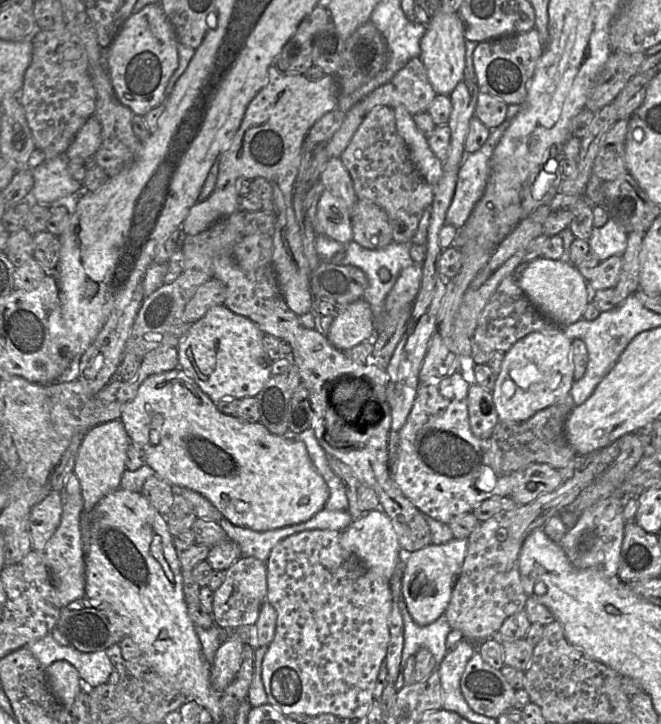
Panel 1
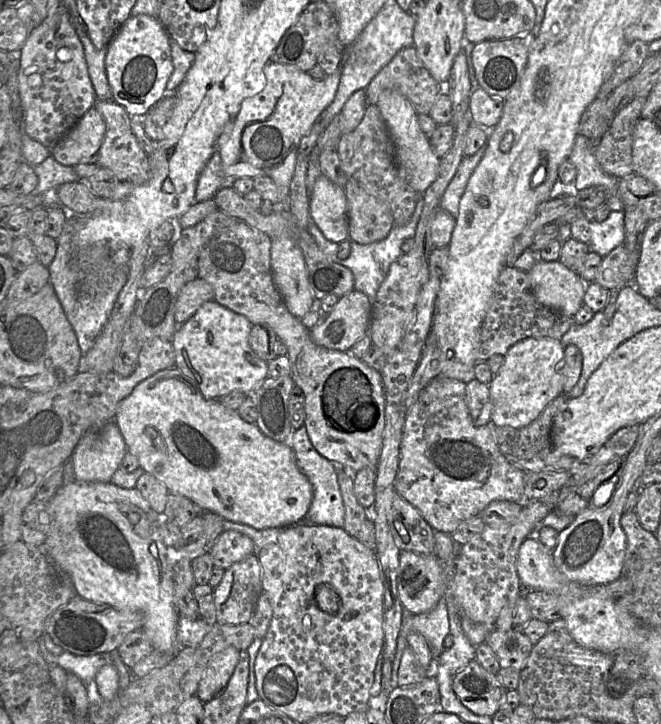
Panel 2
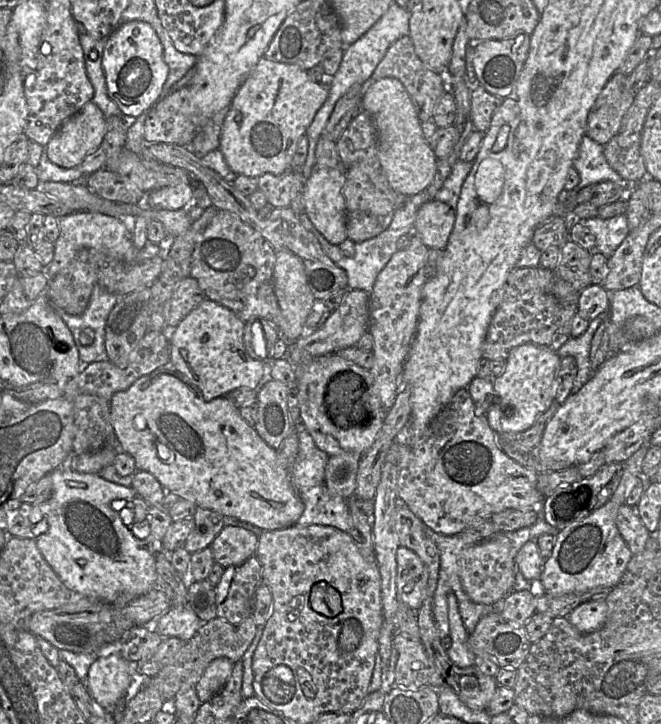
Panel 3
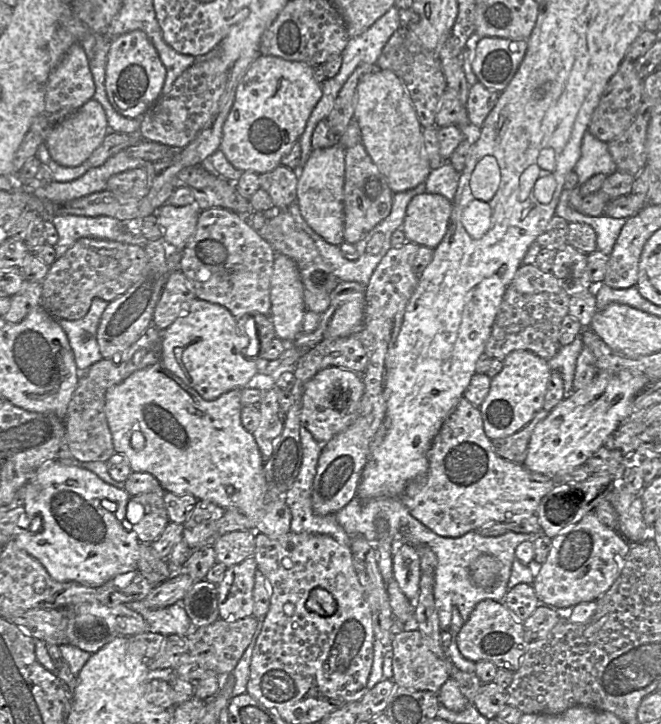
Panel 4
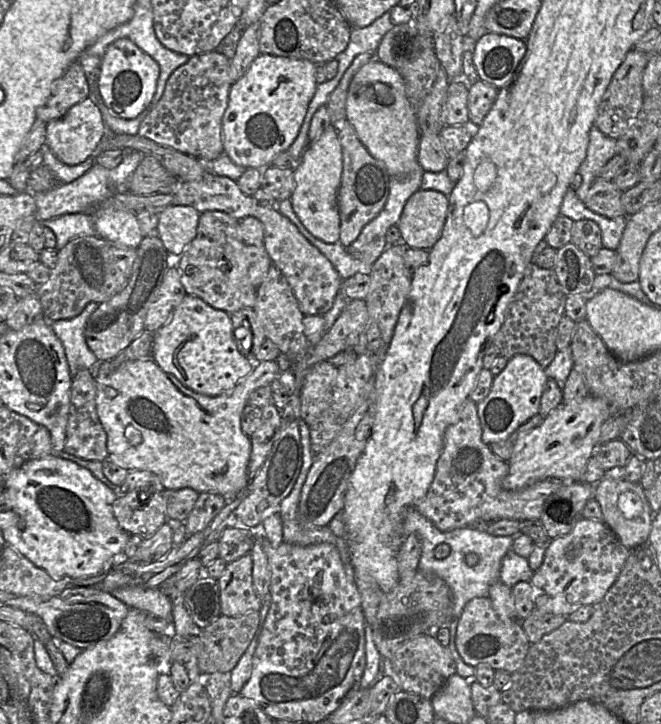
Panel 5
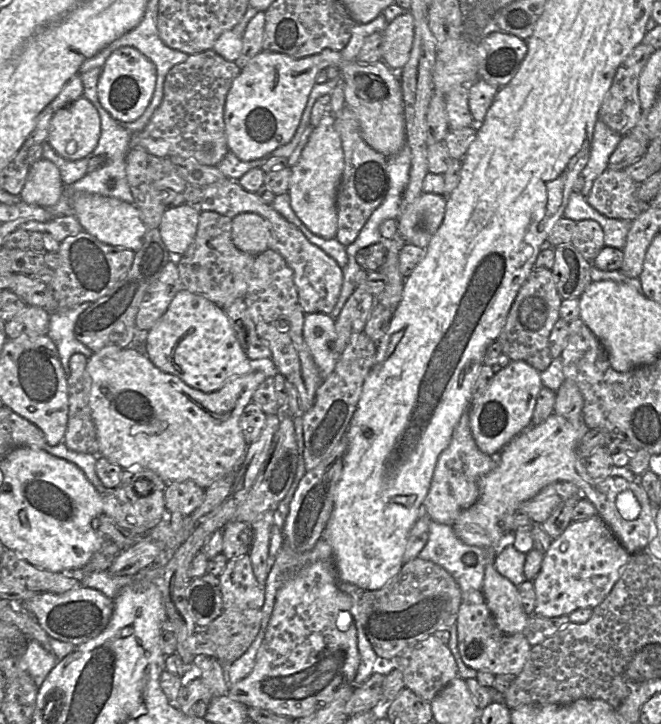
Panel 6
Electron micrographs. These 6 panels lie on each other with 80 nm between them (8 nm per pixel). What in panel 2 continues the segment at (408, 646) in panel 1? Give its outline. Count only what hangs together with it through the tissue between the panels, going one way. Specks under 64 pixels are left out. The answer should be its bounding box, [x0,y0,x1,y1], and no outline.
[397,596,450,659]

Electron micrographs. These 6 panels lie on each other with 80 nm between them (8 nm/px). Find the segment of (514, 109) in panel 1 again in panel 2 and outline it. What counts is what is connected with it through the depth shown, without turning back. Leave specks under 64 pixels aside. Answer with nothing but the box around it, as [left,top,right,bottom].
[440,146,485,218]

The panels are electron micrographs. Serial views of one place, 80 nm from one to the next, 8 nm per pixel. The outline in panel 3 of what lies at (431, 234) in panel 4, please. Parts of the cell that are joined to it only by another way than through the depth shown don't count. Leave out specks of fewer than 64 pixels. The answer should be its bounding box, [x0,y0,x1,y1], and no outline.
[413,199,455,250]

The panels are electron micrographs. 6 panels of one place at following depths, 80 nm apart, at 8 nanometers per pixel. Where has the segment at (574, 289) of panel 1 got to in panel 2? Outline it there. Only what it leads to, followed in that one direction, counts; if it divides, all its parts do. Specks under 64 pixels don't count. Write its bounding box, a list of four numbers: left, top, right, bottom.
[527,260,586,318]

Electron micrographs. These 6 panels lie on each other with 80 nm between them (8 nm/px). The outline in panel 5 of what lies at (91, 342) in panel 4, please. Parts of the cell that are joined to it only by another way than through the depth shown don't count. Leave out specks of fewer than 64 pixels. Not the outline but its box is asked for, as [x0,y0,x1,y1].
[50,302,100,376]

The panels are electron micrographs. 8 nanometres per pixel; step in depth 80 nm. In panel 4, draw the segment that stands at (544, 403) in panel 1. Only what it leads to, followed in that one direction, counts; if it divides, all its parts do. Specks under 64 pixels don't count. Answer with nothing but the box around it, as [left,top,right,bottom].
[479,350,549,438]

